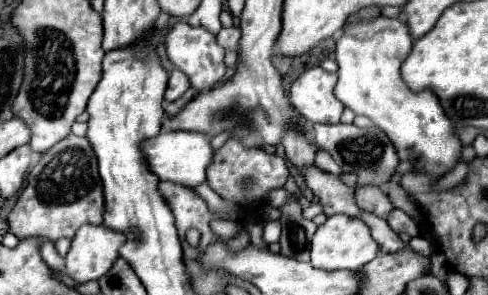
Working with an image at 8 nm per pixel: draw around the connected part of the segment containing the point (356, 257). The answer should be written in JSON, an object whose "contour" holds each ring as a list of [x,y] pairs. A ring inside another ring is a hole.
{"contour":[[[343,214],[327,218],[313,236],[311,242],[311,264],[321,270],[361,270],[367,262],[371,262],[379,254],[377,242],[371,238],[367,224],[363,220],[355,220]]]}

